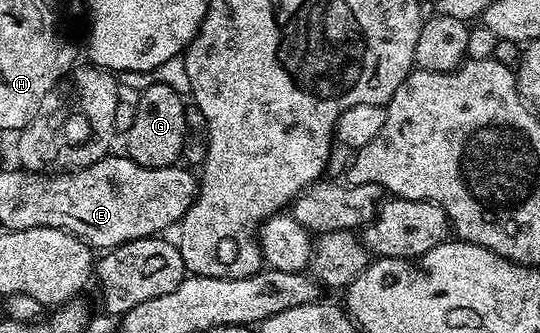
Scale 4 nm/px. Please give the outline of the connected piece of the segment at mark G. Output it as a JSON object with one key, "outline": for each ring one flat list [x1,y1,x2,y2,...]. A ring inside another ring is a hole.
{"outline":[[168,85,146,87,134,103,132,129,124,133,125,154,145,167,172,167,179,162,186,143,186,107,175,88]]}

